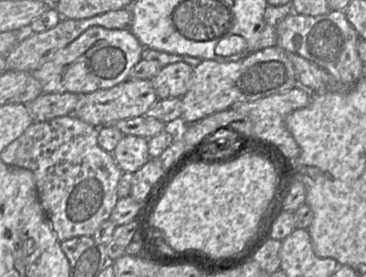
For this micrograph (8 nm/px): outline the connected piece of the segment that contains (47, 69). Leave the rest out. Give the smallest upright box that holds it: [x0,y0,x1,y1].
[32,26,144,95]

